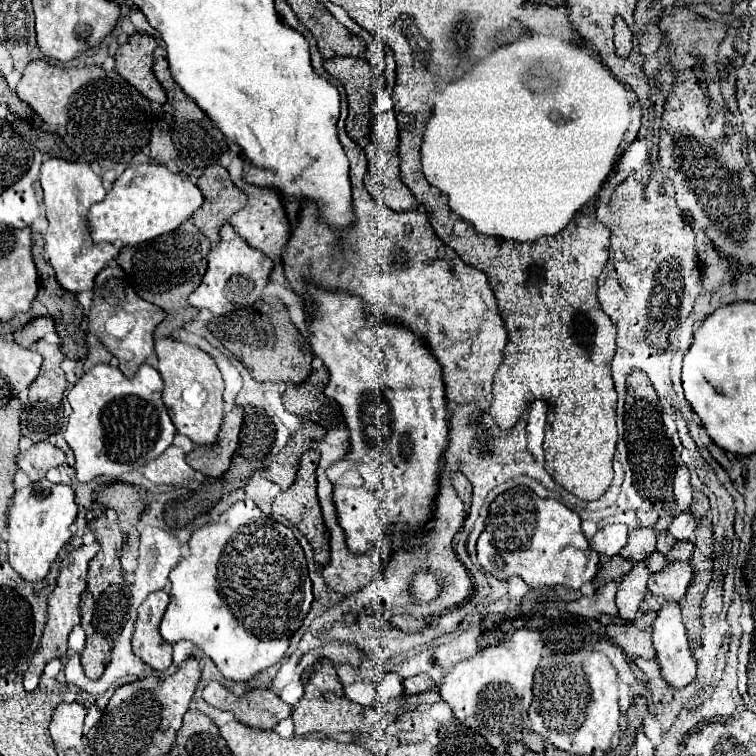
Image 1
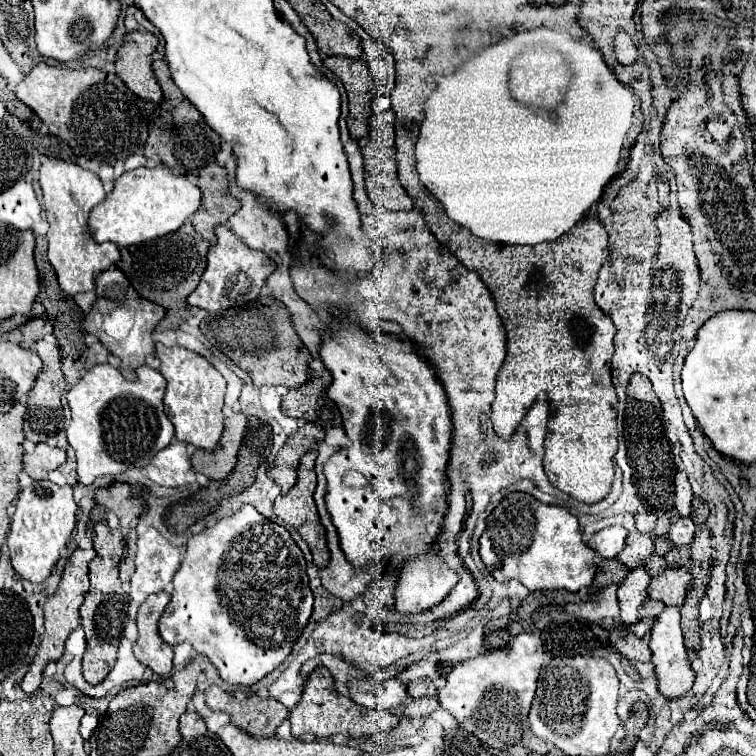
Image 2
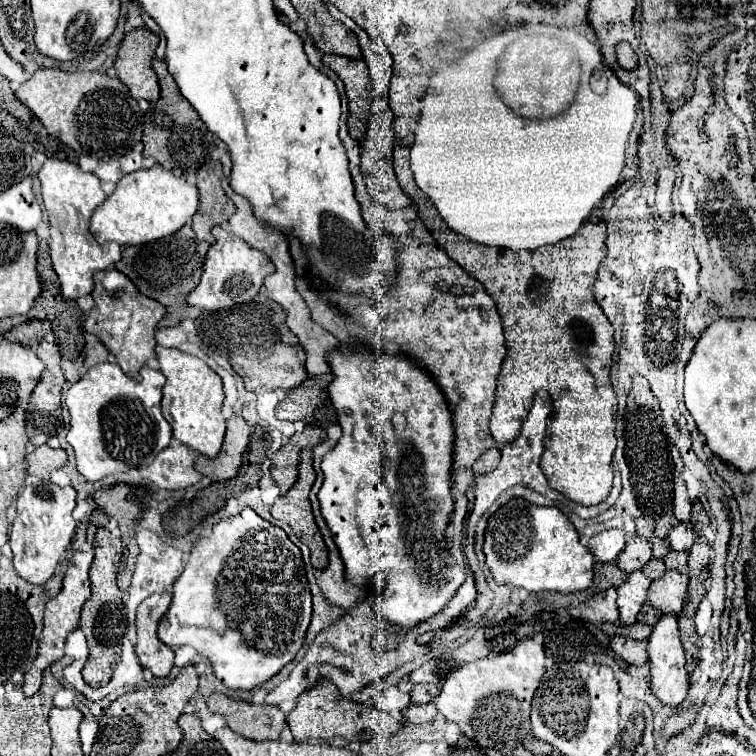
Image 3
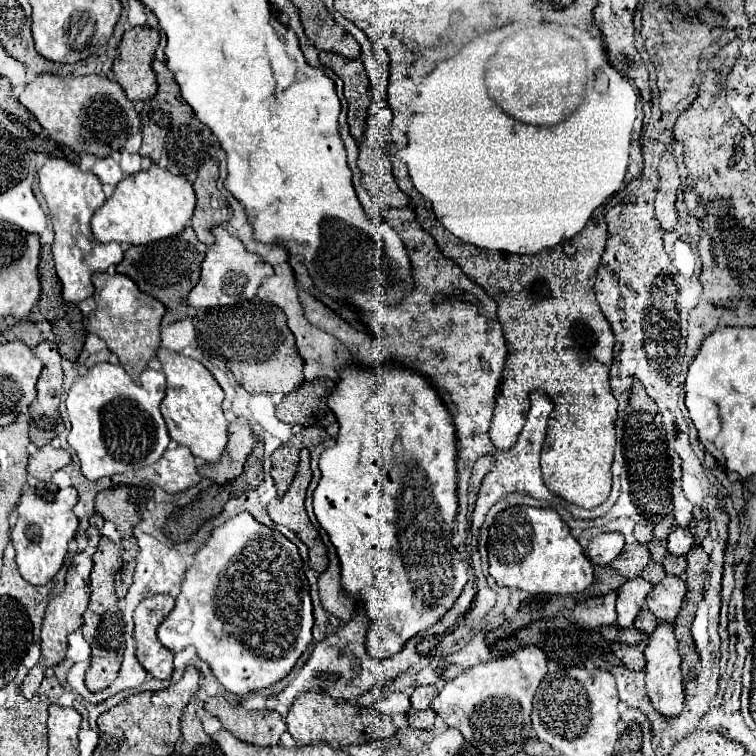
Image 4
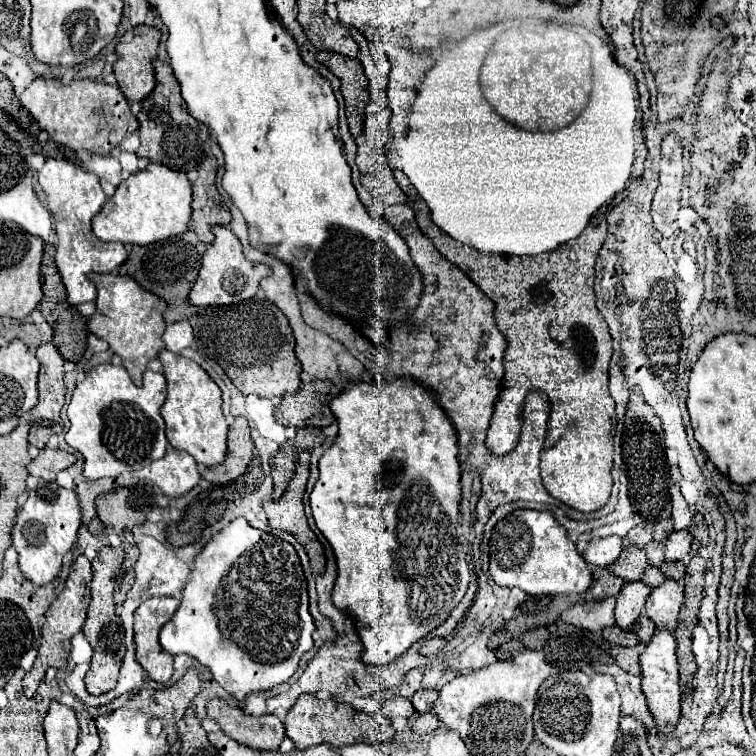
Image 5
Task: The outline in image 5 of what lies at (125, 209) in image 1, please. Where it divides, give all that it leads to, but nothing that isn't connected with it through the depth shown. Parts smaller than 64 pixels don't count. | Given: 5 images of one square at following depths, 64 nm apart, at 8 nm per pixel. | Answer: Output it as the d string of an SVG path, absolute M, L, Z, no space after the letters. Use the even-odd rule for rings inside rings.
M148 164L144 170L120 182L116 194L108 198L92 220L92 230L104 242L118 240L122 244L146 246L186 232L190 226L190 202L192 190L186 174L174 172L162 164Z

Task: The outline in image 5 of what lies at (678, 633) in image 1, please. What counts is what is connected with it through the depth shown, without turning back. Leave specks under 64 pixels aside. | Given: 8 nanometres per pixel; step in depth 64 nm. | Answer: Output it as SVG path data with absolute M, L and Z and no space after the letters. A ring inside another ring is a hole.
M658 630L648 642L646 650L640 654L640 674L642 674L642 692L646 696L648 710L656 722L660 734L674 732L680 720L680 686L678 686L678 658L676 658L676 640L670 632Z

